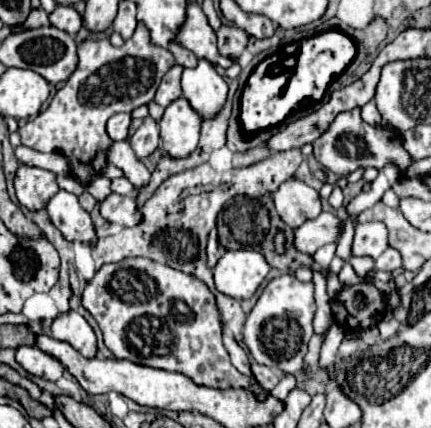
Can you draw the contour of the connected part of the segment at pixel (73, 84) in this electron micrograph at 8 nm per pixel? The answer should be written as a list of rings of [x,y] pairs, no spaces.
[[[137,25],[133,37],[123,47],[113,47],[109,39],[87,39],[79,43],[77,53],[79,65],[75,73],[55,93],[51,105],[19,129],[19,135],[21,143],[31,149],[65,155],[71,163],[71,175],[81,183],[89,183],[105,167],[107,145],[113,143],[105,131],[107,119],[113,113],[131,113],[135,107],[147,105],[167,69],[175,65],[175,59],[167,49],[159,49],[147,41],[143,25]]]

